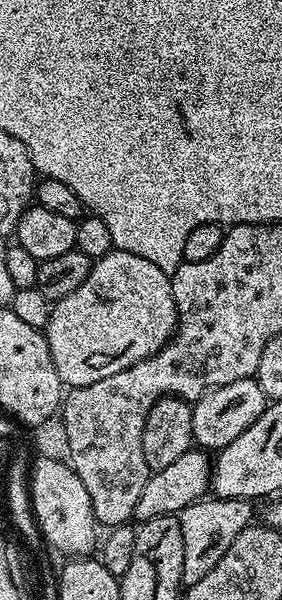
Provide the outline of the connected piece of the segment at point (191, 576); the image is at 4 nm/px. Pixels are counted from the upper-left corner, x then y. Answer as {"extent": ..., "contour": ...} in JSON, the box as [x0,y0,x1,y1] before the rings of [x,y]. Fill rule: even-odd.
{"extent":[178,498,256,584],"contour":[[[204,498],[196,504],[185,506],[178,512],[181,538],[185,550],[183,563],[183,584],[196,584],[217,562],[221,562],[221,554],[233,546],[233,538],[241,534],[256,519],[252,501],[249,500],[220,500],[218,498]]]}

